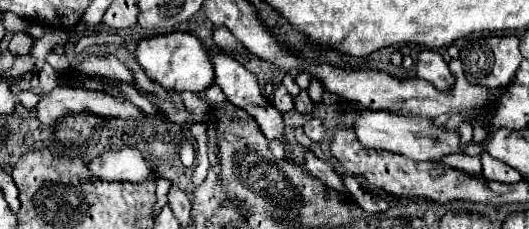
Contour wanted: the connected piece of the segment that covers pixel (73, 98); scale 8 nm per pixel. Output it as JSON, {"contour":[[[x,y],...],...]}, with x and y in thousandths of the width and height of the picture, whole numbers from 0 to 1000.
{"contour":[[[106,376],[95,410],[79,410],[68,463],[68,507],[79,541],[102,541],[106,515],[125,507],[130,489],[149,493],[157,480],[200,480],[208,428],[202,406],[132,376]]]}

